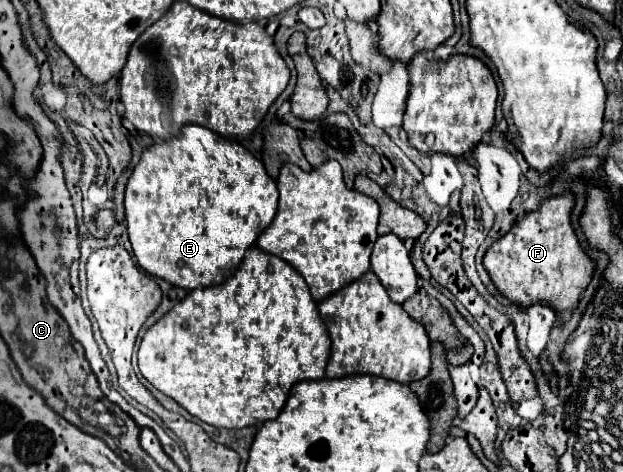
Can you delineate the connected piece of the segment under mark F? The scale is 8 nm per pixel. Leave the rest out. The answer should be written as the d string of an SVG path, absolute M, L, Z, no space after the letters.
M562 192L554 198L542 200L540 208L528 212L516 222L510 232L498 238L484 256L484 268L492 282L508 300L526 308L528 304L548 304L562 320L568 320L572 310L578 306L586 286L590 284L596 262L588 258L576 238L570 222L574 208L574 194Z

